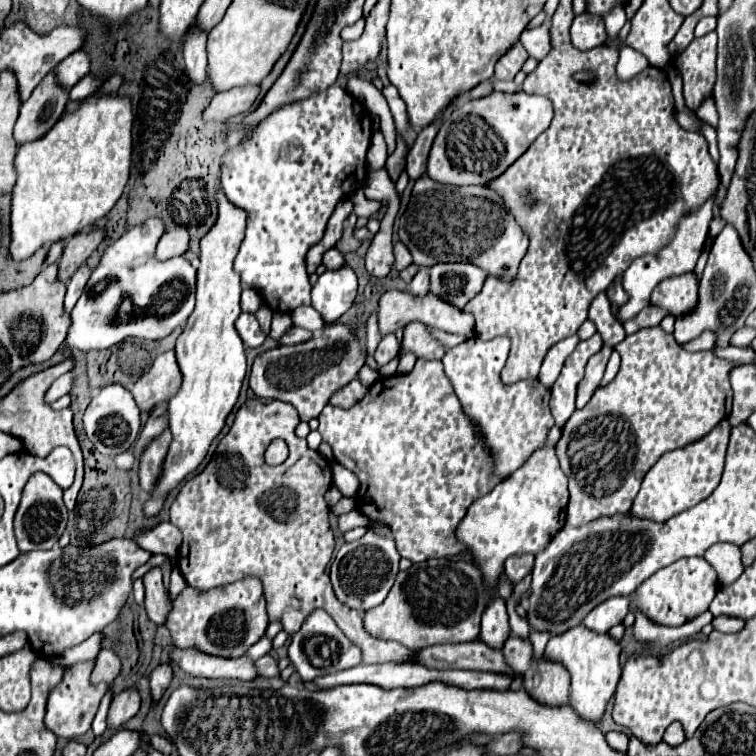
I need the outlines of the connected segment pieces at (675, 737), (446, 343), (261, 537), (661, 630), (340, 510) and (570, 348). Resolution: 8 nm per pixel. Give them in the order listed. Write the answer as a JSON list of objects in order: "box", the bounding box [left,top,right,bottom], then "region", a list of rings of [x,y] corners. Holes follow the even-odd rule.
[{"box":[663,721,685,745],"region":[[[677,721],[671,723],[671,725],[667,727],[663,739],[665,739],[665,743],[671,743],[671,745],[679,745],[679,743],[683,743],[683,741],[685,741],[685,731],[683,731],[681,723],[677,723]]]},{"box":[429,329,467,349],"region":[[[429,329],[429,333],[431,333],[443,347],[447,347],[447,349],[451,349],[451,347],[455,347],[455,345],[459,345],[461,341],[467,339],[467,337],[461,337],[461,335],[449,335],[449,333],[443,333],[443,331],[439,331],[439,329]]]},{"box":[171,399,411,663],"region":[[[259,399],[247,401],[235,415],[233,427],[229,433],[219,441],[213,459],[207,467],[193,479],[189,479],[177,499],[171,505],[171,523],[183,533],[183,543],[179,547],[177,565],[187,581],[187,585],[195,587],[197,591],[209,591],[221,585],[229,585],[241,581],[245,577],[257,577],[263,583],[263,595],[267,599],[267,613],[269,621],[279,621],[287,635],[293,635],[303,619],[313,609],[325,609],[339,629],[353,641],[361,651],[365,663],[403,663],[411,661],[411,651],[395,641],[381,641],[373,639],[363,629],[363,613],[353,611],[339,603],[331,589],[329,575],[325,567],[333,555],[333,531],[329,527],[329,507],[323,499],[325,491],[331,487],[331,465],[319,453],[309,449],[305,439],[295,435],[295,427],[299,423],[297,409],[291,403],[273,399],[269,403],[261,403]],[[281,437],[289,445],[289,461],[269,467],[263,461],[263,453],[271,439]]]},{"box":[633,611,713,645],"region":[[[709,611],[701,613],[699,617],[695,617],[689,623],[683,623],[681,627],[663,627],[657,623],[651,623],[649,619],[637,615],[635,625],[633,625],[633,637],[637,643],[647,643],[647,645],[671,645],[683,639],[689,639],[693,635],[697,635],[707,623],[711,623],[713,615]]]},{"box":[331,497,357,515],"region":[[[341,497],[341,499],[337,501],[337,505],[331,507],[331,511],[333,511],[335,515],[343,515],[343,513],[353,511],[355,505],[357,505],[357,503],[355,503],[355,497]]]},{"box":[539,335,579,387],"region":[[[573,335],[573,337],[567,337],[567,339],[555,343],[555,345],[549,349],[549,353],[545,355],[545,361],[543,361],[543,365],[541,365],[541,377],[539,377],[545,387],[551,387],[551,385],[555,383],[555,379],[557,379],[559,373],[561,373],[561,367],[563,367],[563,363],[565,363],[567,355],[571,355],[571,353],[575,351],[577,343],[579,343],[579,337]]]}]

